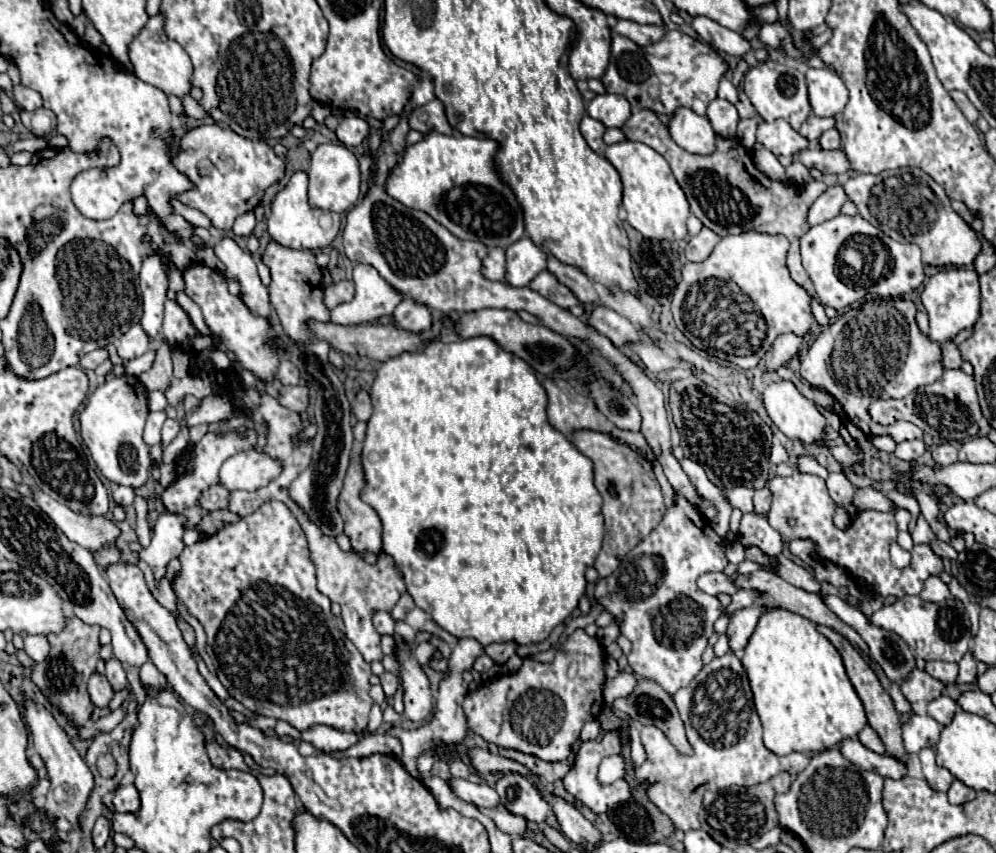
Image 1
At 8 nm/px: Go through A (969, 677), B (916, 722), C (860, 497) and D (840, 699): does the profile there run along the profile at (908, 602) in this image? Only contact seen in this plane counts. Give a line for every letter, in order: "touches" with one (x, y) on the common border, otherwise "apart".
A: touches (963, 656)
B: apart
C: apart
D: apart

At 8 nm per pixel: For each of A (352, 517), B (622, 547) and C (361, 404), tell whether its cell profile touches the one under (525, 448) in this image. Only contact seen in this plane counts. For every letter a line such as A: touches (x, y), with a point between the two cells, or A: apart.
A: touches (370, 505)
B: touches (596, 490)
C: touches (371, 405)

